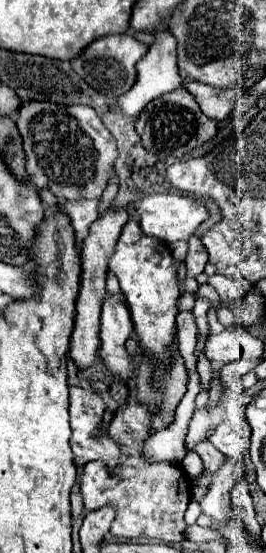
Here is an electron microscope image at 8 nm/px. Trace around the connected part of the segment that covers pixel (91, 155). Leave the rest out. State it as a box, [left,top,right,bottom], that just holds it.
[16,101,118,201]

